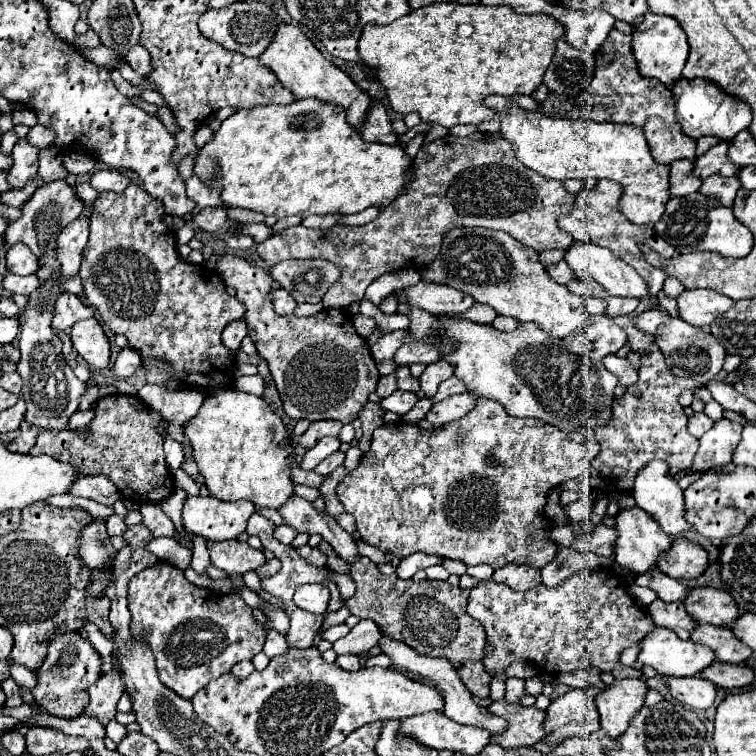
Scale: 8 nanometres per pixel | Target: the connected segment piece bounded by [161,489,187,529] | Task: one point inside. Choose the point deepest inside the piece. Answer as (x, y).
(172, 505)

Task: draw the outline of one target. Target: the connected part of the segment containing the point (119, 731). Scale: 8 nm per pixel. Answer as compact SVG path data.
M110 721L106 726L106 736L116 743L119 743L126 734L125 726L117 721Z

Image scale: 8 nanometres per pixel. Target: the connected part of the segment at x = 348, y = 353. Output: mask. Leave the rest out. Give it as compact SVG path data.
M219 255L217 271L227 285L235 287L237 299L247 307L245 321L249 327L249 335L259 355L269 363L269 369L279 389L285 413L293 419L309 419L309 421L335 419L335 421L341 421L343 425L353 423L361 407L367 403L367 397L375 391L375 385L379 381L379 371L375 367L367 341L355 333L351 315L345 309L325 309L313 317L295 317L295 315L281 317L273 311L273 305L271 305L273 301L271 281L273 279L261 267L249 265L245 259L239 259L235 255Z

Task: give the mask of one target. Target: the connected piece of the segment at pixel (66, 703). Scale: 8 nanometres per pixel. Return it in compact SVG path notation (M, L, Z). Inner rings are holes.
M61 629L47 645L47 657L41 667L33 671L37 675L37 685L33 687L33 697L39 707L57 717L77 717L87 705L87 689L101 677L101 657L81 631Z

